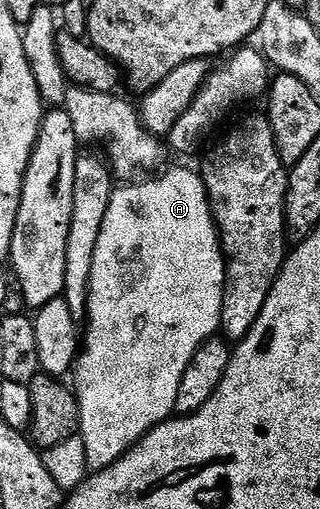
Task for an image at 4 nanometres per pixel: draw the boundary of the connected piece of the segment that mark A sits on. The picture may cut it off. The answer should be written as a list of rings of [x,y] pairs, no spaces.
[[[170,168],[159,171],[149,178],[137,182],[126,182],[115,187],[108,204],[108,212],[97,239],[95,257],[92,258],[90,288],[87,294],[87,310],[84,319],[84,347],[76,359],[78,372],[78,432],[87,451],[87,466],[91,473],[112,466],[131,446],[147,436],[158,424],[175,415],[176,394],[180,391],[180,378],[192,362],[192,354],[200,350],[206,340],[213,340],[222,327],[222,303],[226,297],[226,257],[222,255],[222,241],[218,238],[218,226],[210,209],[210,195],[206,193],[206,184],[197,171],[190,168]]]

